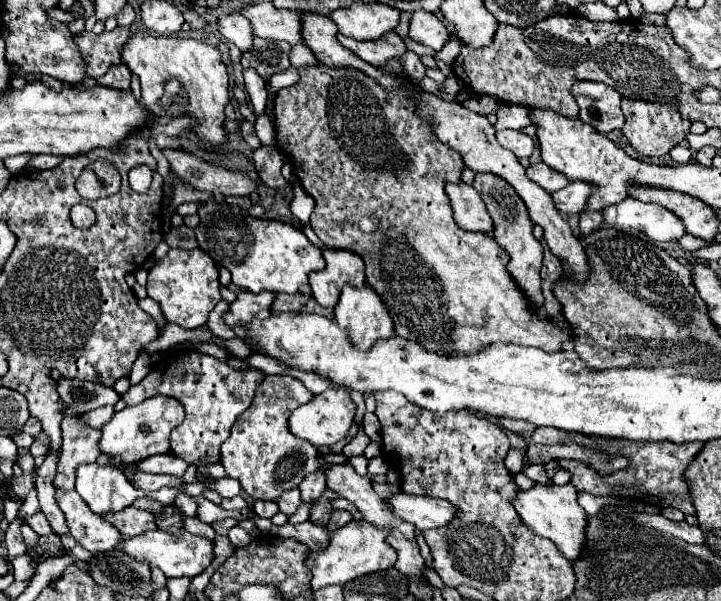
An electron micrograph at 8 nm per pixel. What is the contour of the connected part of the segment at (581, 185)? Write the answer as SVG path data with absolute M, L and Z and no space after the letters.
M571 182L563 190L551 194L555 200L555 206L563 214L579 214L583 212L583 206L587 206L587 198L595 192L595 186L587 186L587 182Z

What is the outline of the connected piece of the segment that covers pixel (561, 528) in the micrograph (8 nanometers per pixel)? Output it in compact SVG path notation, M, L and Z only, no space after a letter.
M537 482L533 488L529 490L519 490L517 496L513 498L513 506L517 510L517 514L521 516L521 520L539 536L549 538L559 550L561 554L575 562L575 558L581 556L583 550L583 542L585 542L585 526L587 526L587 514L585 510L577 504L577 490L575 486L563 484L541 484Z

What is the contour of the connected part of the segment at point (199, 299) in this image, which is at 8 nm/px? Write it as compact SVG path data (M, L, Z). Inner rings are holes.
M171 248L161 260L155 262L155 266L149 270L149 278L147 278L147 294L149 294L149 298L159 302L167 322L175 322L187 330L199 328L207 322L209 312L221 300L219 290L221 288L219 288L217 266L199 248L193 248L193 250Z

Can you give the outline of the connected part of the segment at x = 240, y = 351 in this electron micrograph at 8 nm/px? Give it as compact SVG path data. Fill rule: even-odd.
M231 338L231 340L221 340L219 342L221 346L225 346L231 354L235 354L235 356L239 356L239 358L245 358L247 354L249 354L249 348L247 348L247 344L241 340L241 338Z

